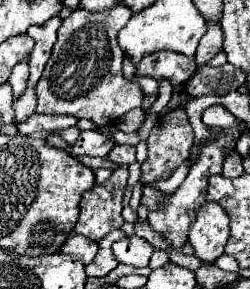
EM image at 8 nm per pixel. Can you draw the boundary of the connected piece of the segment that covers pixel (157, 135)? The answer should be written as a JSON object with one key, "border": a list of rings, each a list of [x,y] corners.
{"border":[[[174,108],[170,110],[152,130],[150,130],[150,136],[146,140],[146,146],[148,146],[148,158],[142,162],[140,170],[140,184],[152,184],[152,182],[158,182],[162,180],[162,176],[168,172],[172,174],[188,156],[190,156],[190,148],[194,144],[194,132],[192,132],[192,126],[188,122],[188,116],[184,112],[184,108]]]}

